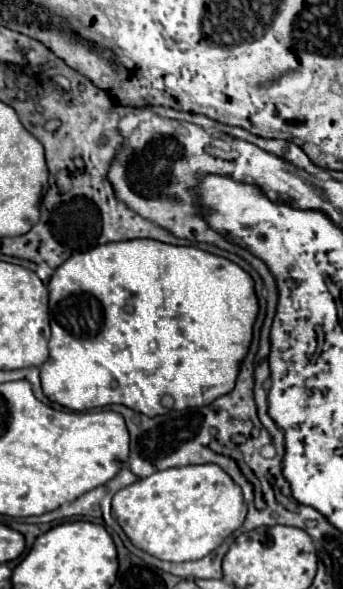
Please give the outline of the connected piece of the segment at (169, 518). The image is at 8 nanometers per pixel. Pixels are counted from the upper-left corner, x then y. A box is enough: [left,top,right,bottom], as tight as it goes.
[112,464,246,562]

